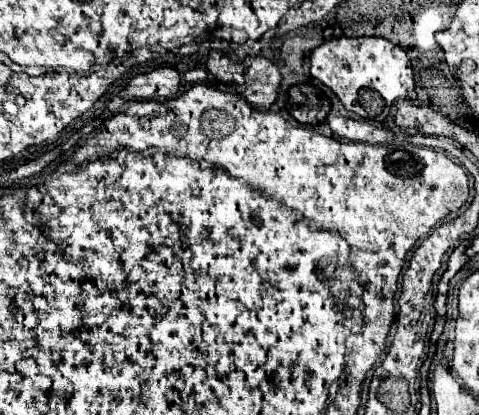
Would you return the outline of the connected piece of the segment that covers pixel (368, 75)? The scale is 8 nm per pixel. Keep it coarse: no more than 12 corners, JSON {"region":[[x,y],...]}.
{"region":[[340,37],[312,53],[310,75],[364,119],[362,89],[390,107],[416,99],[402,47]]}

